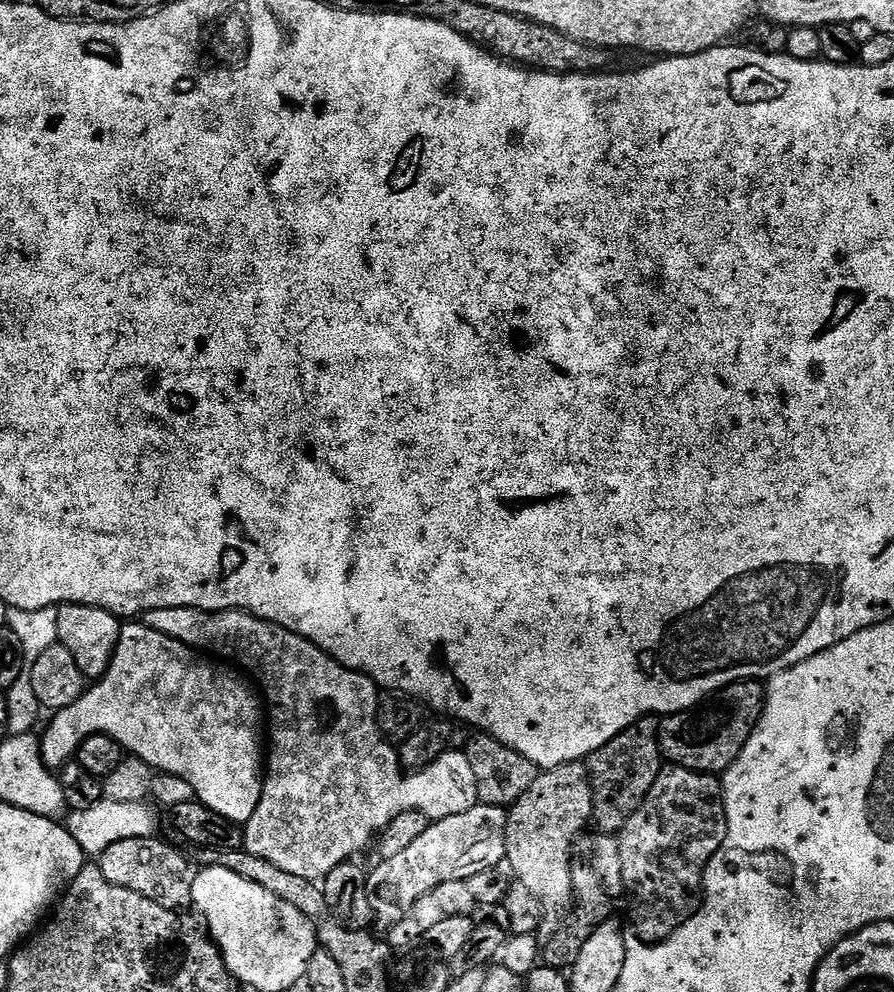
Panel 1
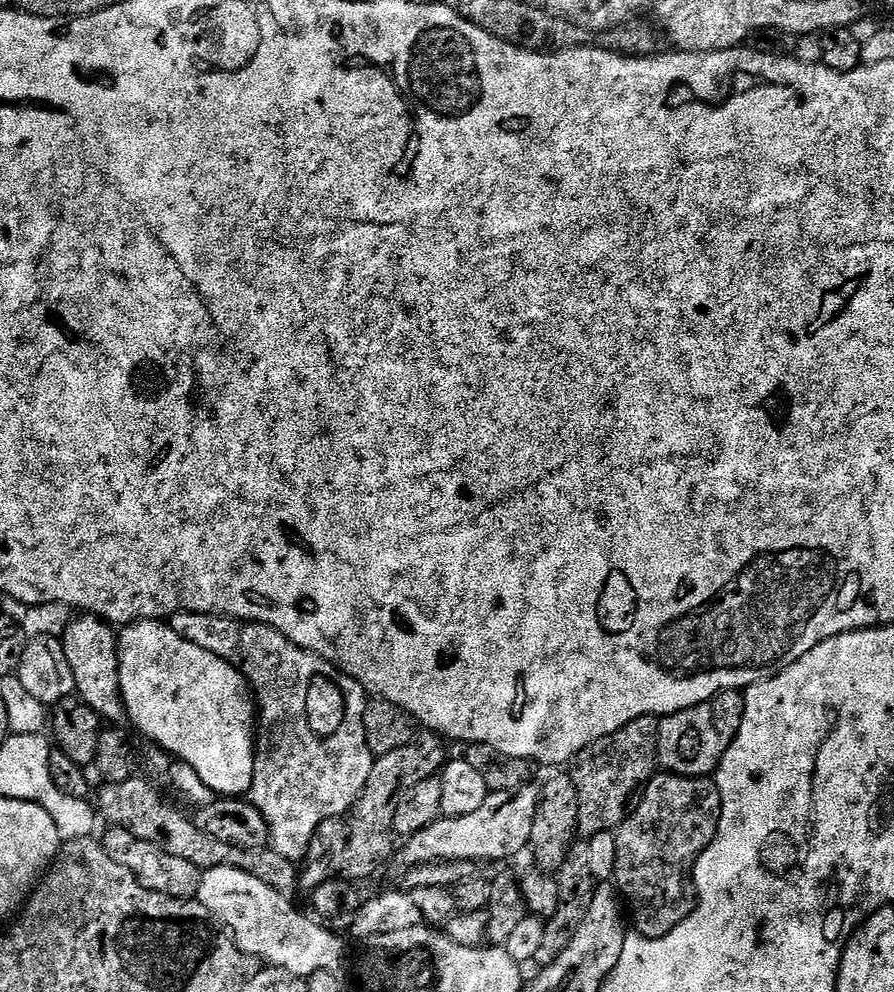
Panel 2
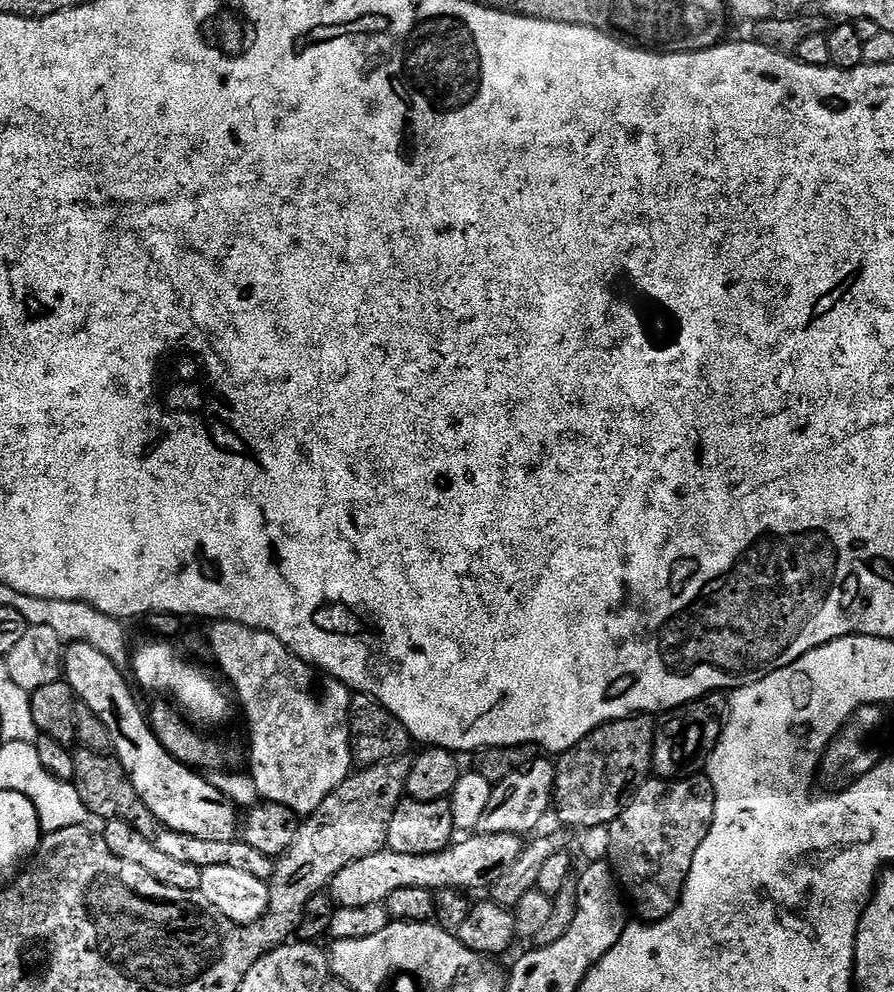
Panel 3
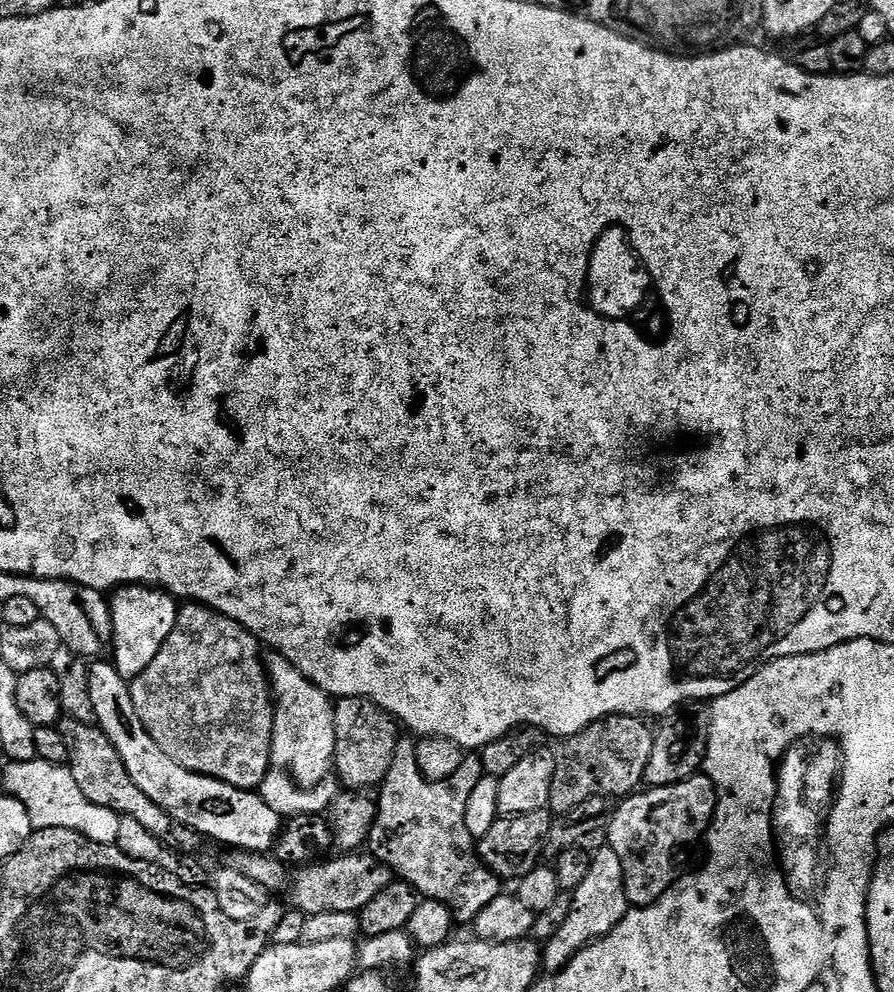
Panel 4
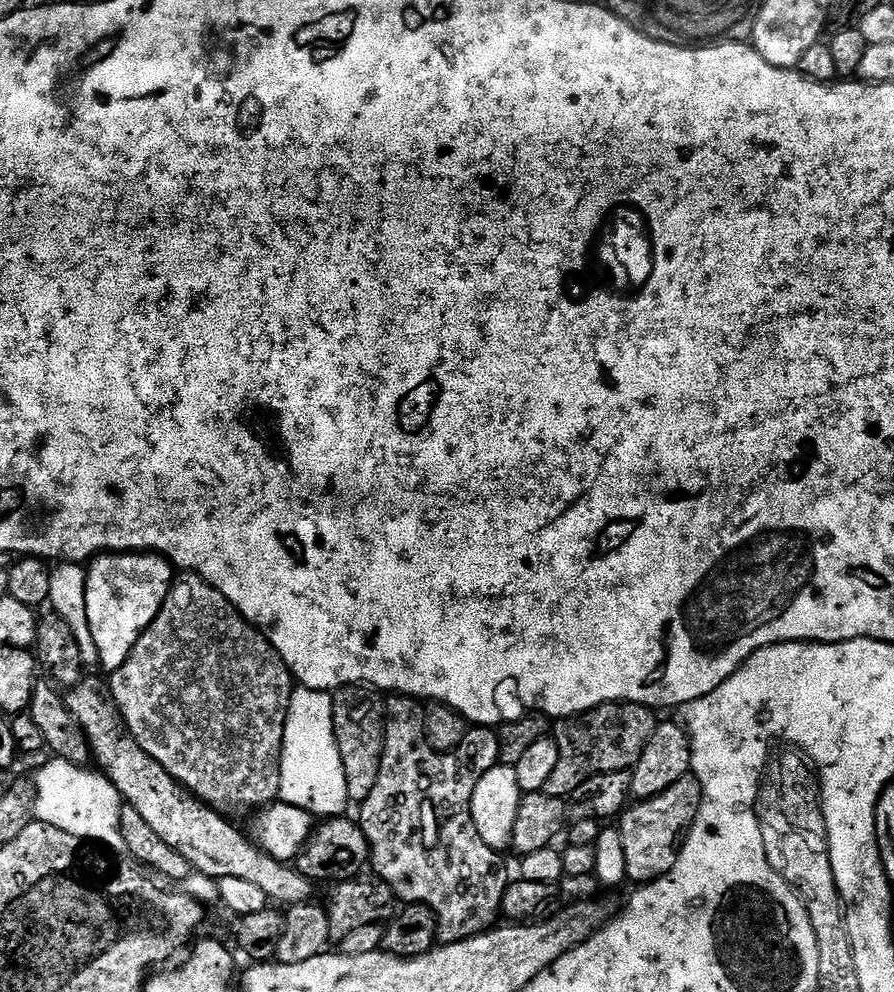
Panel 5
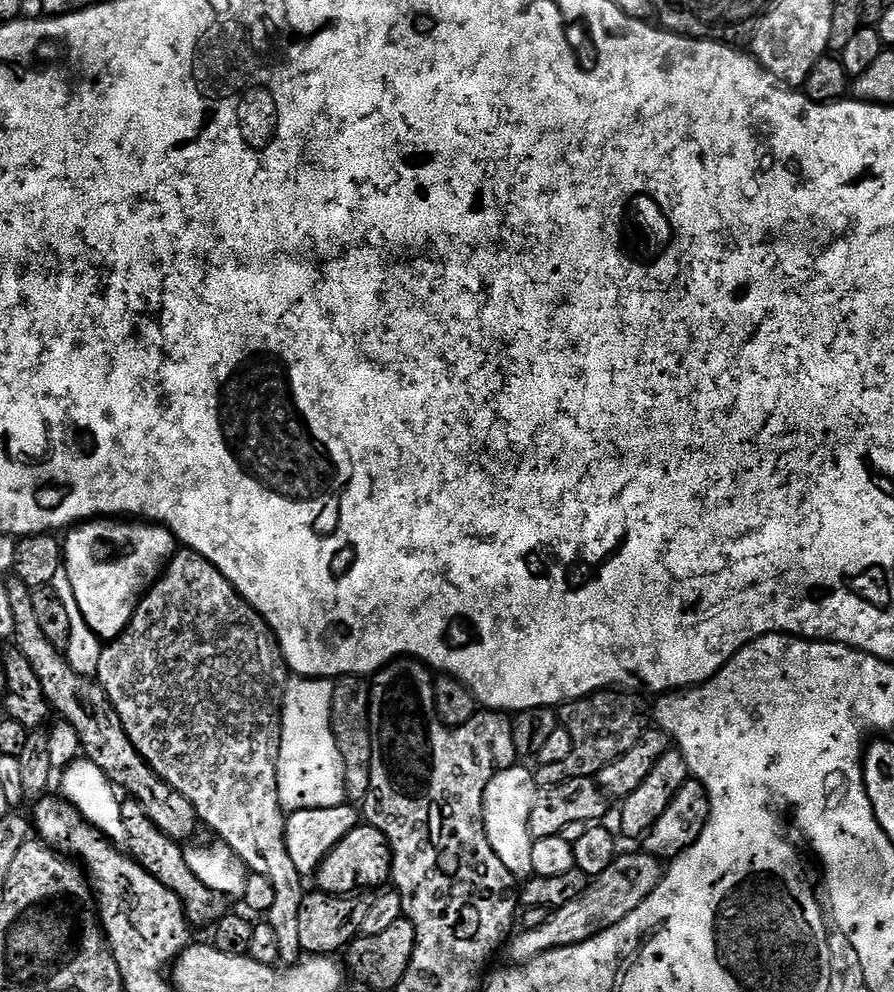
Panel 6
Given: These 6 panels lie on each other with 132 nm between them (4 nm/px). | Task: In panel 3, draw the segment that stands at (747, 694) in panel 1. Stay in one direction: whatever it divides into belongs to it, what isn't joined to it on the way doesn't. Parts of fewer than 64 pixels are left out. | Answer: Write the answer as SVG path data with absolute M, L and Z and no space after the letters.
M707 699L692 700L659 717L654 738L652 770L659 779L678 780L699 773L705 767L712 747L720 738L721 721Z

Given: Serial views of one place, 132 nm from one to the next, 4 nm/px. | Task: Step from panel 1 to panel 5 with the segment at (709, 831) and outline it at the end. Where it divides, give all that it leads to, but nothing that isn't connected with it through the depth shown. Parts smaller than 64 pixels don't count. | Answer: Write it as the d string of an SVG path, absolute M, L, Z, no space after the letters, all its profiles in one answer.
M689 774L674 782L670 790L662 790L662 794L654 798L625 807L618 827L622 834L622 851L626 853L626 874L633 885L643 886L661 880L676 865L680 849L700 813L703 797L698 778Z

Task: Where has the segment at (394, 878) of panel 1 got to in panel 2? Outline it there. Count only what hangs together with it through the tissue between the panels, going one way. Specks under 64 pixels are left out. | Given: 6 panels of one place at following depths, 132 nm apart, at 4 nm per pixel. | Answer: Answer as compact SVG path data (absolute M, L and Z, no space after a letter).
M535 783L524 784L521 788L515 788L509 792L489 792L486 802L474 810L474 814L465 816L453 816L441 818L422 830L418 834L407 837L403 841L404 849L399 849L398 860L404 863L405 869L415 868L418 864L430 864L438 860L504 860L507 856L516 856L520 851L527 849L532 843L532 831L534 830L534 814L538 810L540 801L540 788Z

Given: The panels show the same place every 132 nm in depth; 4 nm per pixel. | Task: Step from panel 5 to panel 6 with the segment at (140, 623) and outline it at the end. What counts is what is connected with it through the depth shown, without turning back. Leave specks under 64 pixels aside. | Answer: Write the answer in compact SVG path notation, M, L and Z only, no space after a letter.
M97 518L81 522L63 537L62 567L69 575L78 610L94 635L101 641L111 642L127 630L136 607L140 605L140 599L163 576L165 568L177 551L176 535L169 528L165 528L163 524L133 522L128 518Z

